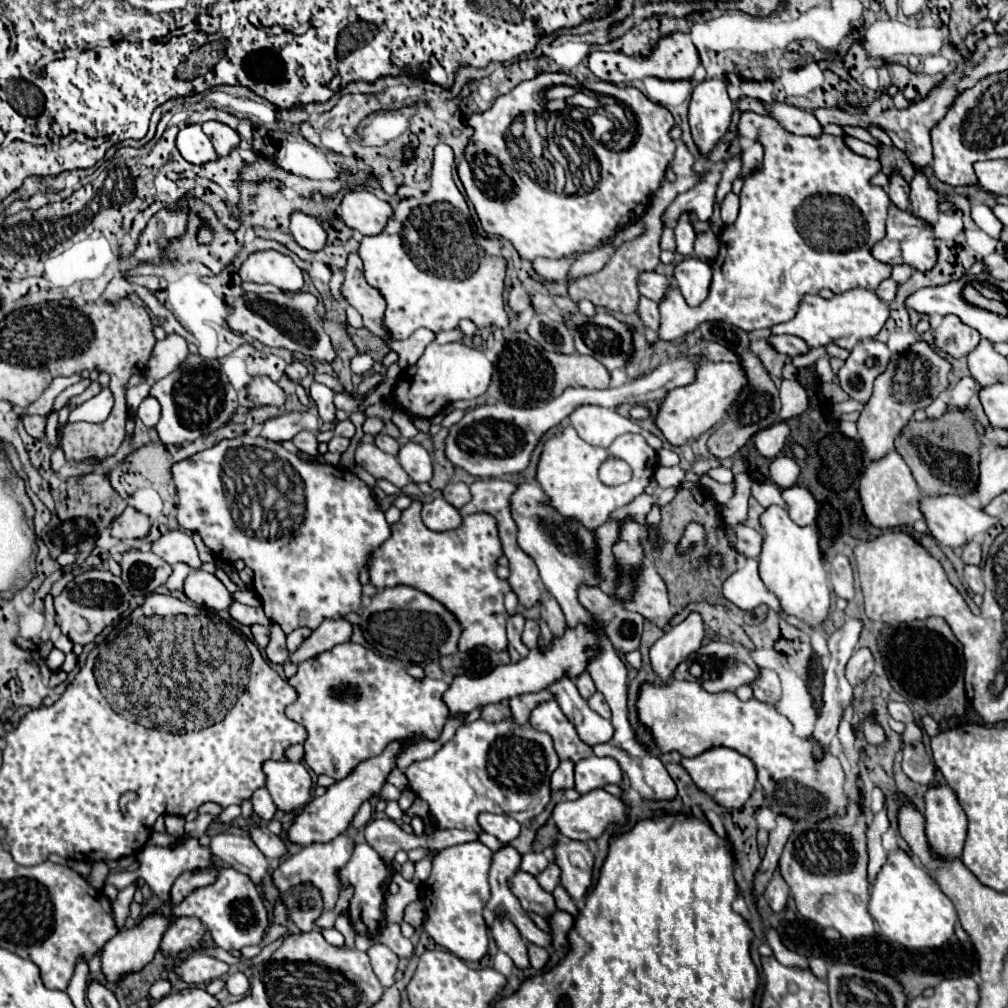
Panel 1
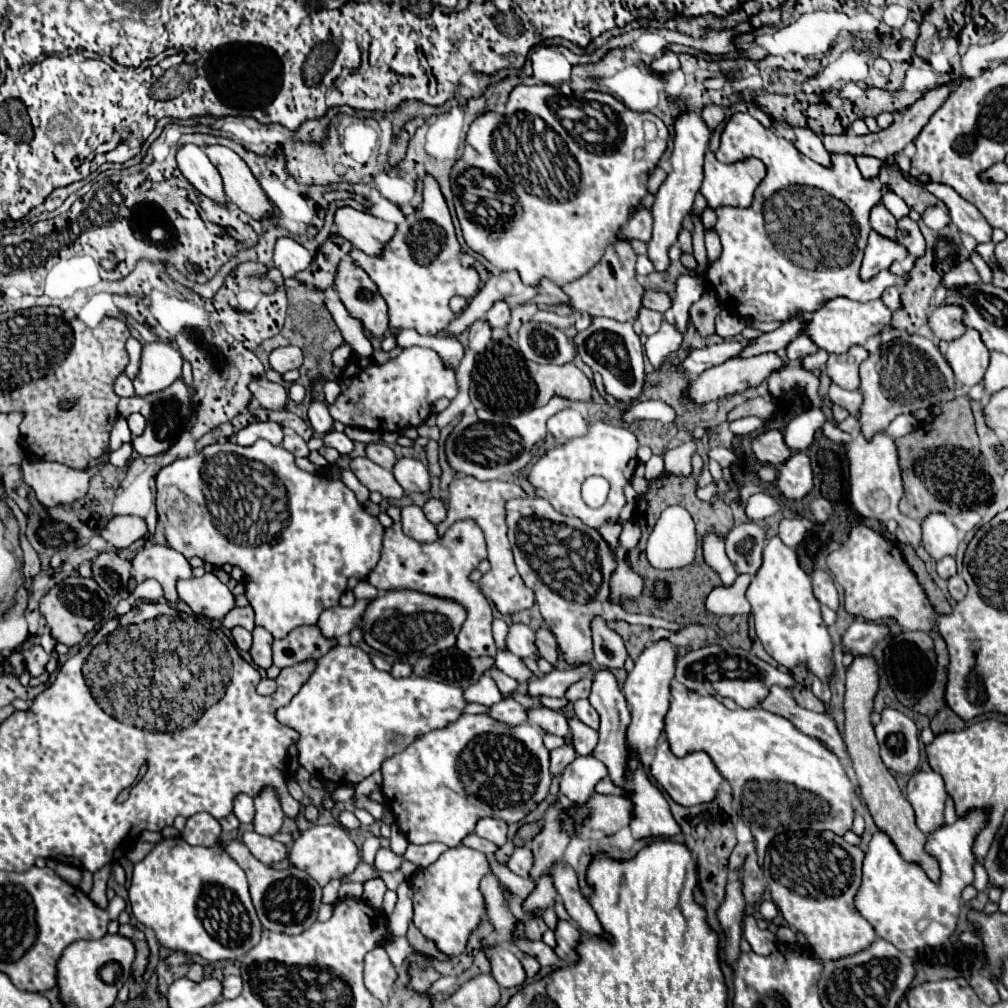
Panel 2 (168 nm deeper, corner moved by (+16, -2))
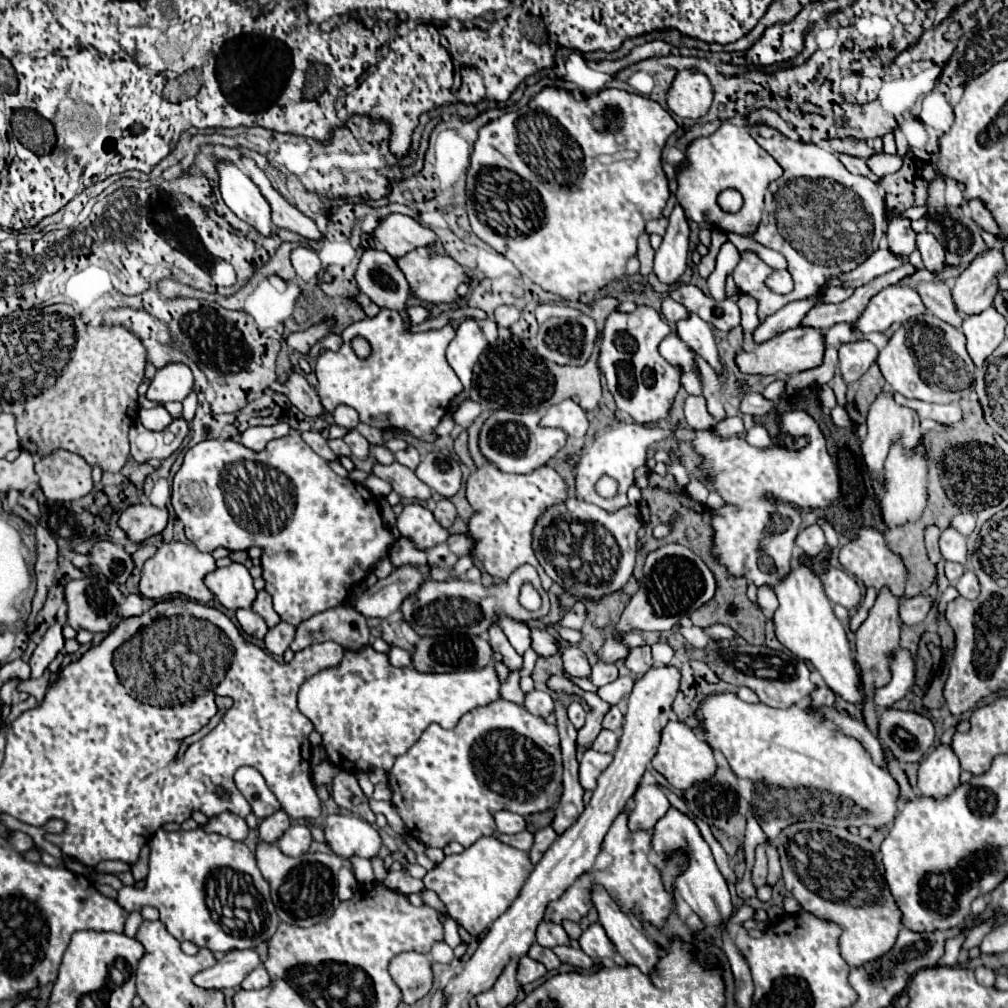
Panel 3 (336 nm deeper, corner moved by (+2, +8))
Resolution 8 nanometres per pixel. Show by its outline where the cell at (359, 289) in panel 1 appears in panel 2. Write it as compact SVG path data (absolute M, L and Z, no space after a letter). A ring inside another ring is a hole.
M344 258L338 266L334 284L346 310L364 322L370 336L384 336L388 330L388 306L380 296L372 278L350 258Z

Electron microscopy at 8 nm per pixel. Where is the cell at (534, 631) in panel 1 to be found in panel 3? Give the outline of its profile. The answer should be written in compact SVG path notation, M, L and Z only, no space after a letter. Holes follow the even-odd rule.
M532 628L530 638L532 638L532 648L538 656L550 656L560 650L560 644L552 638L552 634L546 628Z

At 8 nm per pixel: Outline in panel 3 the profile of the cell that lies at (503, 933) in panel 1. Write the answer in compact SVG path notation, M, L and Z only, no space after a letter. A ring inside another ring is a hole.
M524 954L522 958L518 958L518 982L520 984L528 984L528 982L534 982L538 978L542 978L546 974L546 968L532 960L528 954Z

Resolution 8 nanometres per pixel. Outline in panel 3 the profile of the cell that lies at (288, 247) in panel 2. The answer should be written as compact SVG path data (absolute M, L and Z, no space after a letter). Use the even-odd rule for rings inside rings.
M298 246L292 250L290 254L290 260L292 260L292 266L296 270L296 274L304 280L304 282L310 282L318 276L320 272L320 258L318 254L308 248L308 246Z

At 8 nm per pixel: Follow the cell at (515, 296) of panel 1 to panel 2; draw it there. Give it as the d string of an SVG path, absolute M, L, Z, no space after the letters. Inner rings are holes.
M496 302L486 314L486 322L490 324L490 328L504 328L510 322L508 304L506 302Z

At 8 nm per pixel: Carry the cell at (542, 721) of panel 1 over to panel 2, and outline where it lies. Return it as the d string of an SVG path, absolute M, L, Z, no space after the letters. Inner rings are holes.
M538 708L528 712L528 720L532 724L538 724L542 730L556 734L556 736L566 736L570 732L568 728L568 718L562 712L550 710L550 708Z

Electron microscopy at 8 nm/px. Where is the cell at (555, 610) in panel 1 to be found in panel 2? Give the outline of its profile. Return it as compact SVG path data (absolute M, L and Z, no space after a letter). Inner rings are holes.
M540 628L536 632L536 646L540 650L540 656L554 666L556 660L558 660L558 648L556 648L556 640L554 640L554 636L552 636L550 630Z

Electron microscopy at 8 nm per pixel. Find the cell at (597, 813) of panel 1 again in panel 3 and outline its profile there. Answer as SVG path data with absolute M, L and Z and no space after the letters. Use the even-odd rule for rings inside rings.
M658 784L640 786L634 792L632 806L628 808L628 828L632 832L650 830L650 826L654 826L654 822L662 818L662 814L666 814L668 808L670 808L670 802L666 800Z

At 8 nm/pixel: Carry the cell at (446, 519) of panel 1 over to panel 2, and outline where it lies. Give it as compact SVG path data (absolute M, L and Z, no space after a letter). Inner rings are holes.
M412 504L412 506L406 506L402 508L402 516L400 516L400 524L402 524L402 530L406 536L414 538L416 542L436 542L438 540L438 532L436 532L436 526L432 522L426 520L424 512L420 506Z

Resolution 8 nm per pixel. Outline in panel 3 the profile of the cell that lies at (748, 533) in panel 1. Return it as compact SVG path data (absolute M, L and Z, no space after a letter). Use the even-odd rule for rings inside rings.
M792 410L782 416L780 420L782 434L800 434L808 440L808 444L802 450L786 450L780 444L770 448L752 448L746 444L746 440L732 438L732 440L720 440L712 430L696 432L696 440L692 442L694 448L702 454L702 470L710 478L710 488L718 490L726 502L732 502L732 506L726 506L722 510L712 512L712 522L716 528L716 552L720 554L720 562L730 570L734 576L746 576L756 586L768 584L774 586L780 582L792 562L792 548L794 538L800 528L800 510L802 508L826 508L838 498L838 469L834 459L828 453L824 436L818 428L818 424L800 410Z

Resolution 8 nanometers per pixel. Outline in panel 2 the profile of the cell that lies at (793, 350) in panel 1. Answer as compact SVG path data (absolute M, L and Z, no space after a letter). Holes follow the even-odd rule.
M798 336L794 342L790 342L788 344L788 348L786 348L786 358L788 360L794 360L794 358L804 358L804 356L808 356L808 354L814 354L818 348L816 348L816 344L812 344L812 338L810 336Z

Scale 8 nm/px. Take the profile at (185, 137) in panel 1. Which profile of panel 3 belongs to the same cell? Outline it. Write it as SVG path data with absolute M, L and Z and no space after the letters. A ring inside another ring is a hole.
M216 160L218 186L226 206L244 222L252 224L260 234L268 236L274 228L270 220L270 206L260 194L258 186L230 160Z

